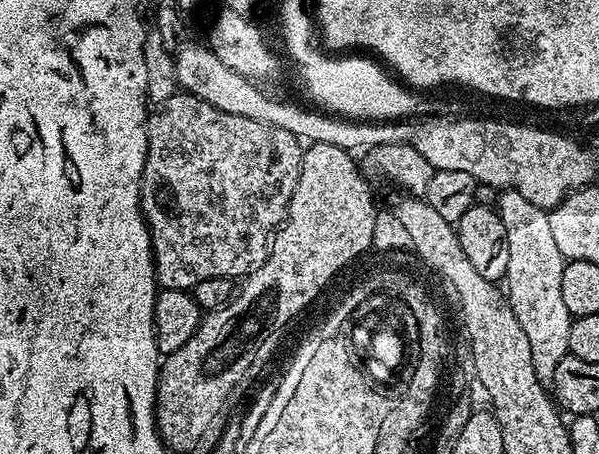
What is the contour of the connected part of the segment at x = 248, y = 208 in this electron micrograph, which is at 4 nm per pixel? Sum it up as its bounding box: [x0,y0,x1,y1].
[139,92,304,291]

